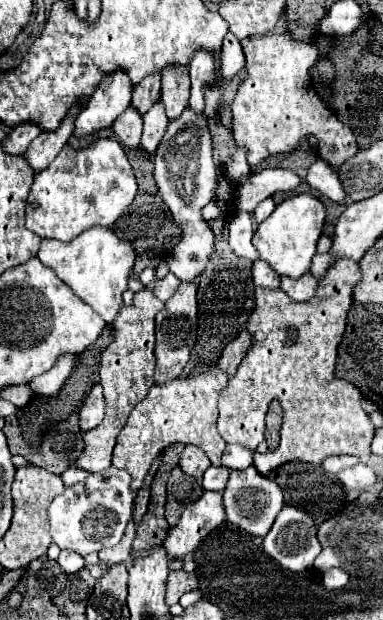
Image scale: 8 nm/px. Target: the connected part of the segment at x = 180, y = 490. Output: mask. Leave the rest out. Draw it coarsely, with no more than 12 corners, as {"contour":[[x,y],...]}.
{"contour":[[178,466],[168,478],[166,520],[170,526],[202,488]]}

